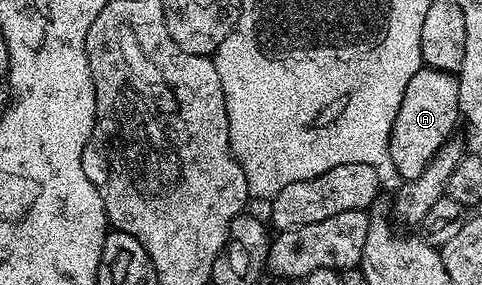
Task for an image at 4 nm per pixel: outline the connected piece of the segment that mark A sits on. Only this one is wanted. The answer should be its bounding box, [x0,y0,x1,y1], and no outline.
[388,66,459,181]

